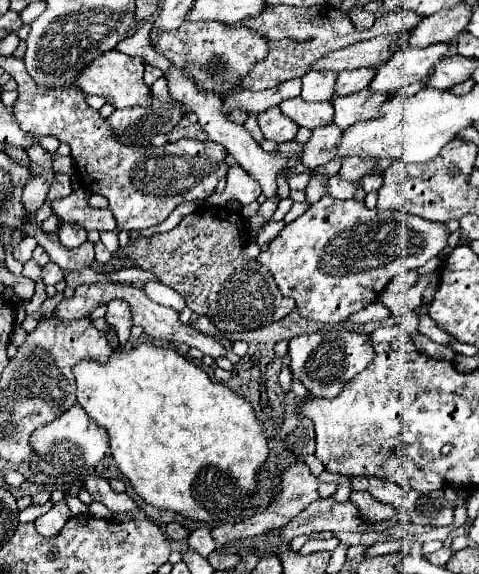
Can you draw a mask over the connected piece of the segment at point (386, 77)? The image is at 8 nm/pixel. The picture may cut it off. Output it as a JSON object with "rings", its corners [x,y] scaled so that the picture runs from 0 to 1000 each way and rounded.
{"rings":[[[912,73],[887,84],[862,84],[862,80],[833,84],[787,122],[770,153],[779,160],[825,164],[829,157],[862,143],[879,143],[904,125],[904,115],[933,94],[937,84],[942,84],[937,73]]]}

